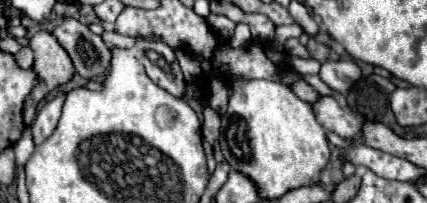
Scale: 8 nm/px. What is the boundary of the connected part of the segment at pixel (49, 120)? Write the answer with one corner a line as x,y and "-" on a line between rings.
56,96
54,100
46,102
42,106
42,110
38,112
36,120
32,122
30,130
32,130
32,138
34,138
34,144
42,144
56,128
58,124
58,118
60,118
60,110
62,110
62,102
64,102
64,96

